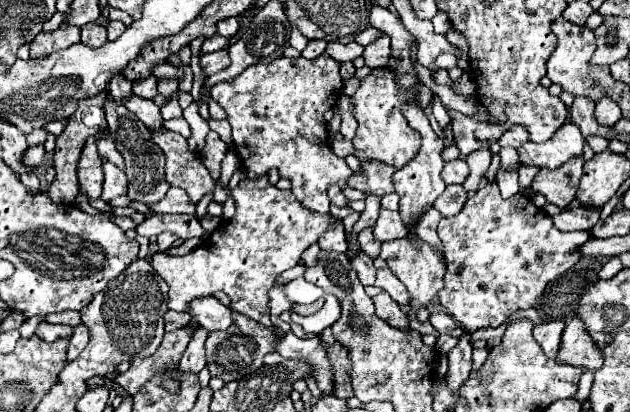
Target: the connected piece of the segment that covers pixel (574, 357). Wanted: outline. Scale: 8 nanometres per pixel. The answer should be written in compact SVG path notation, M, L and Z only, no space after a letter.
M571 318L563 330L561 348L557 354L559 364L571 364L583 370L599 370L603 364L603 356L593 344L591 336L585 332L579 318Z

